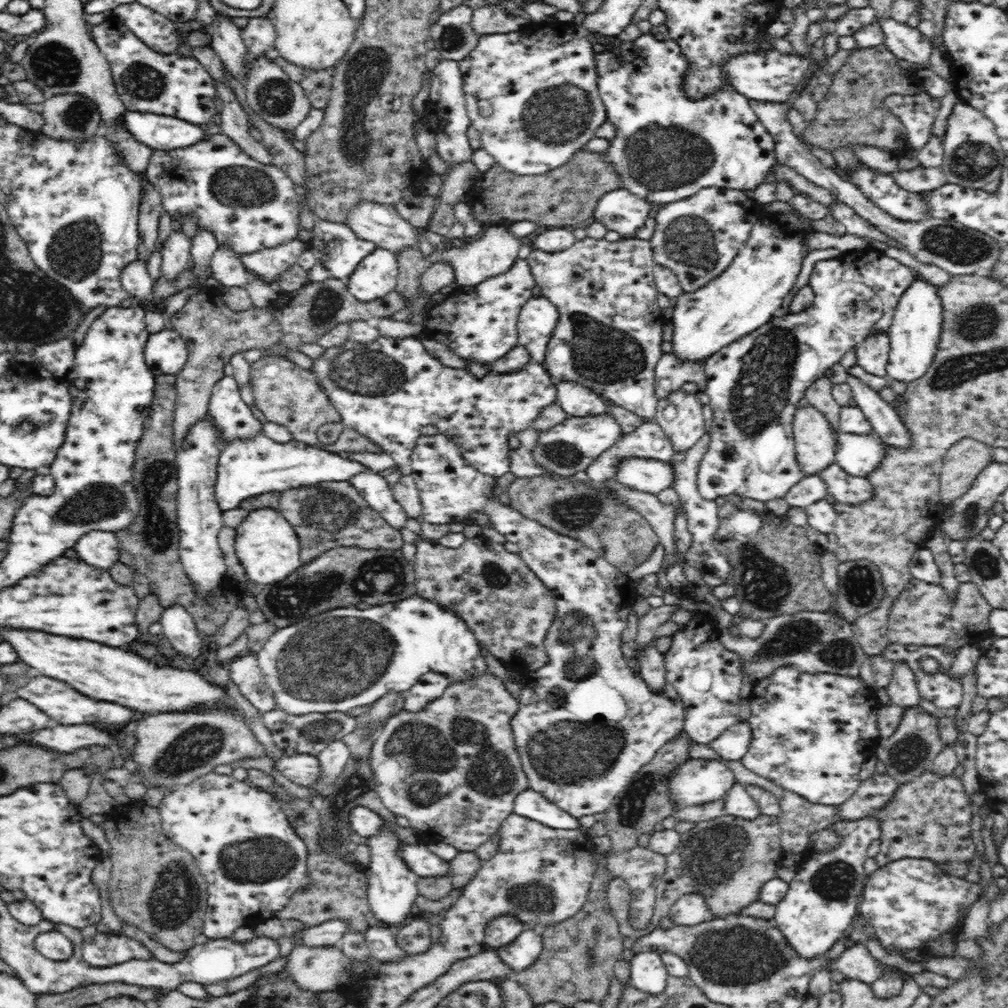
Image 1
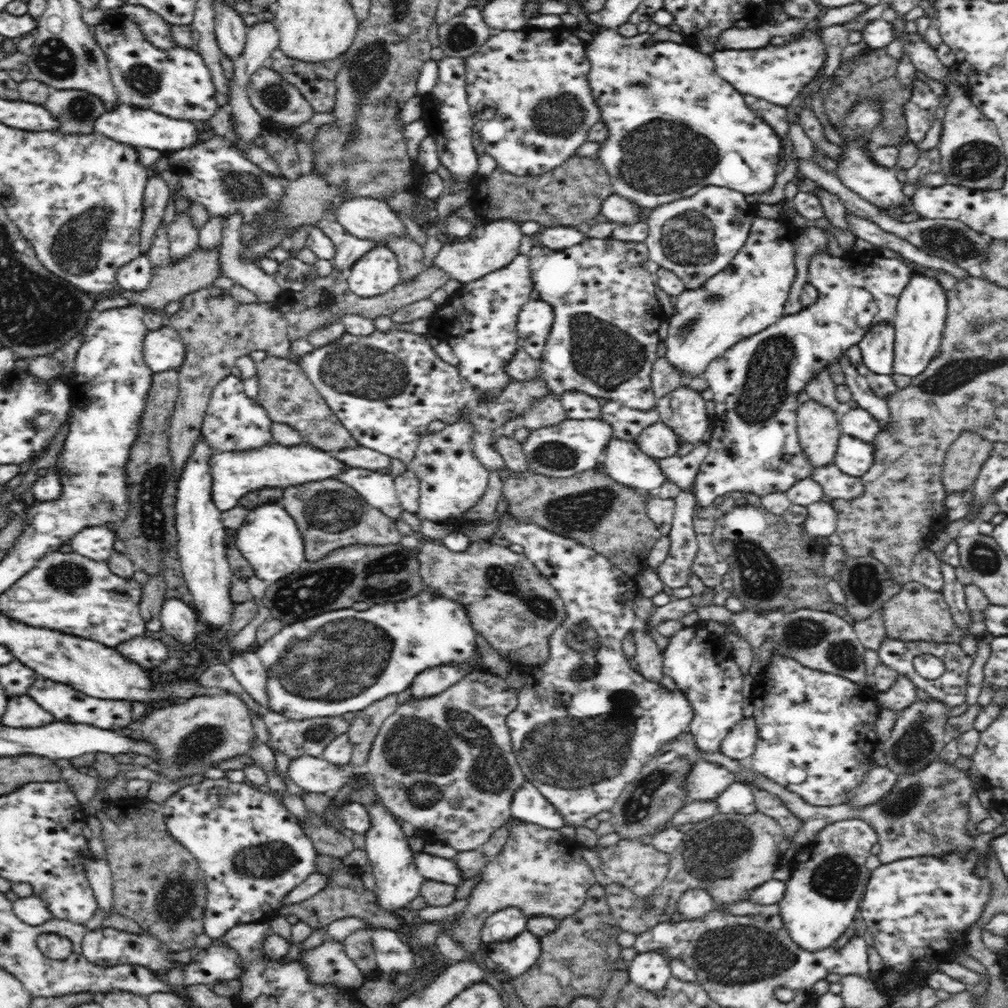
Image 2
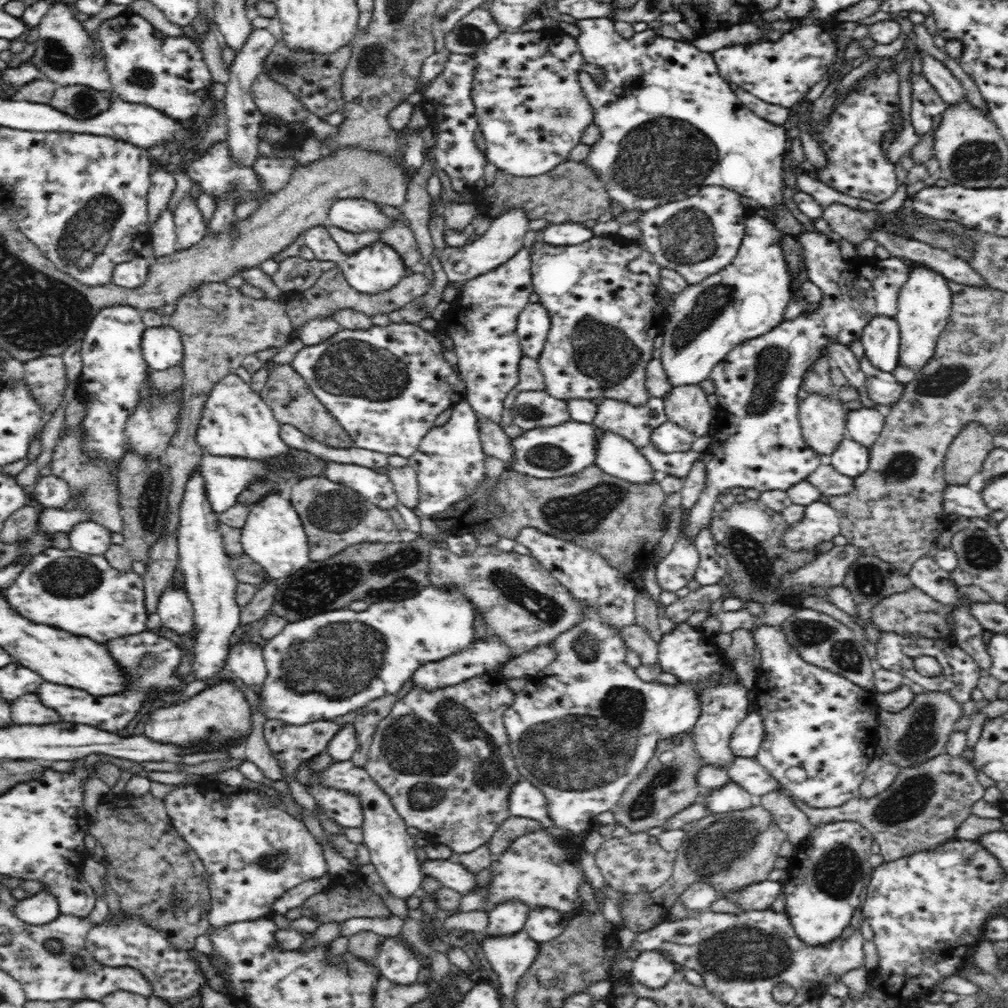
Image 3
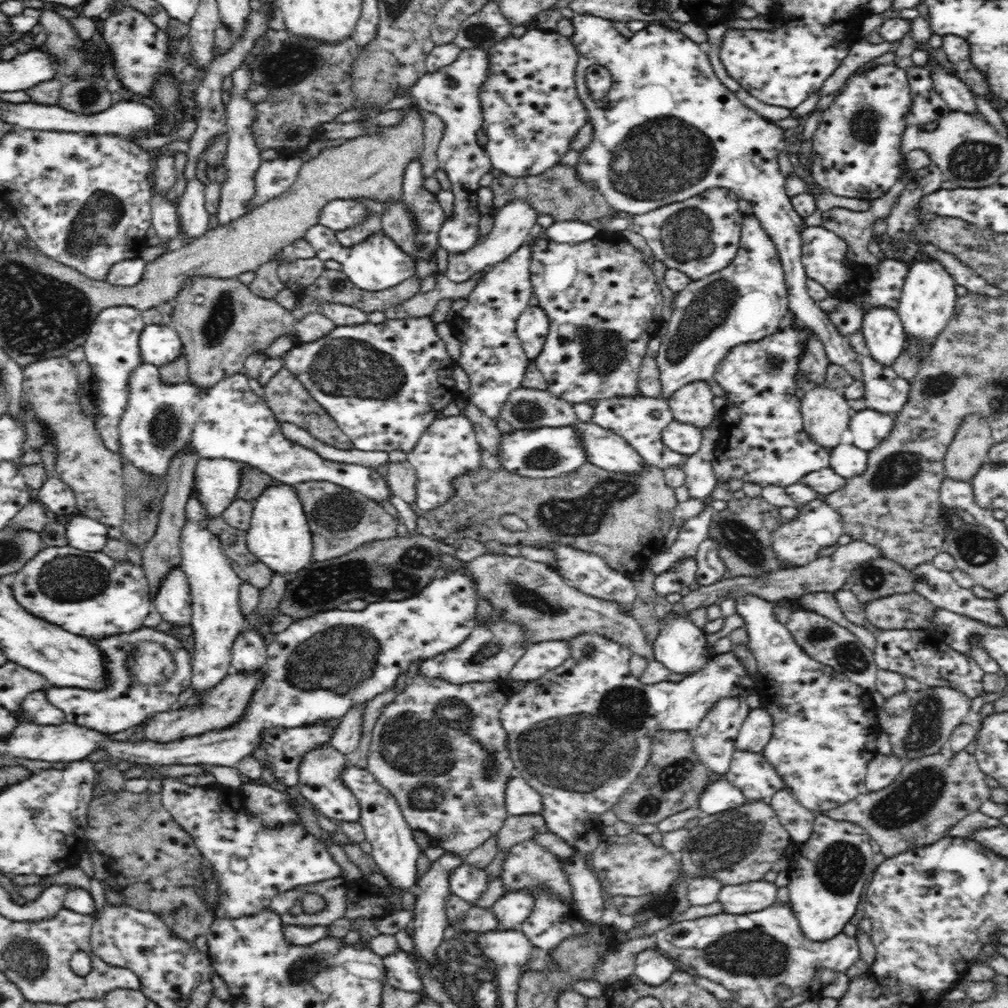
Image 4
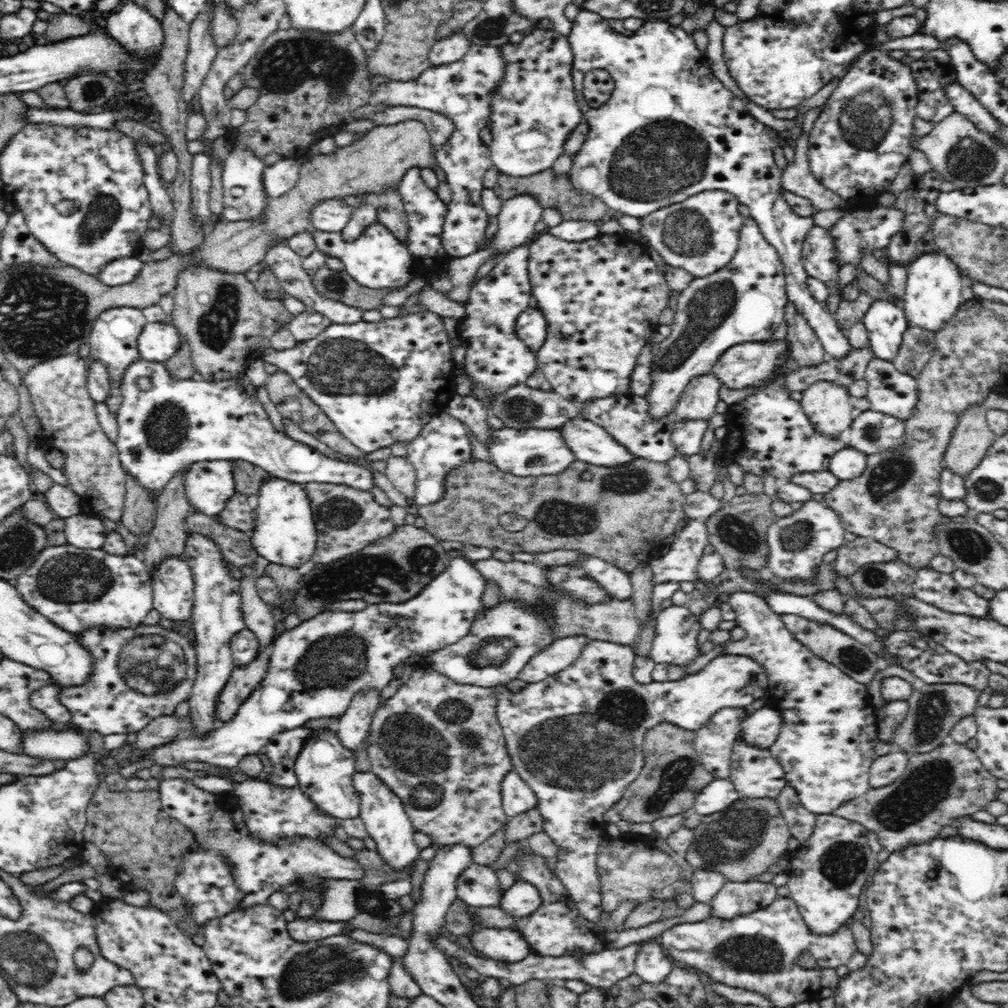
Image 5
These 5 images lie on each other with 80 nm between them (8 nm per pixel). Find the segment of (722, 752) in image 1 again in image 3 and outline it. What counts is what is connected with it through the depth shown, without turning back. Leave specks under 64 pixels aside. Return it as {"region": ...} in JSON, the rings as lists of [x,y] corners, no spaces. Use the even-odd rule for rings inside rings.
{"region":[[[752,712],[747,715],[745,720],[740,722],[729,742],[730,750],[735,757],[748,758],[748,756],[756,756],[764,740],[764,735],[766,735],[762,718],[764,717],[758,712]]]}

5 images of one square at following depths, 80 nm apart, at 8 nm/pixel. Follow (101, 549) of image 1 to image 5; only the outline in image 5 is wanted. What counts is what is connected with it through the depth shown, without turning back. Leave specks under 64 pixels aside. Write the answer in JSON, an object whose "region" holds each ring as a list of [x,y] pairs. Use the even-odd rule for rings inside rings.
{"region":[[[83,510],[80,514],[64,519],[67,542],[80,547],[101,549],[107,530],[98,516]]]}

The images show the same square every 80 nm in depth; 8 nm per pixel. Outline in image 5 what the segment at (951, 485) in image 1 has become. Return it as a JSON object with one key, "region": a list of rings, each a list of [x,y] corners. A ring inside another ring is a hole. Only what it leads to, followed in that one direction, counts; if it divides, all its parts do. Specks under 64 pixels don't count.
{"region":[[[976,404],[968,406],[962,414],[944,455],[944,467],[966,477],[990,451],[996,438],[986,418],[987,408]]]}

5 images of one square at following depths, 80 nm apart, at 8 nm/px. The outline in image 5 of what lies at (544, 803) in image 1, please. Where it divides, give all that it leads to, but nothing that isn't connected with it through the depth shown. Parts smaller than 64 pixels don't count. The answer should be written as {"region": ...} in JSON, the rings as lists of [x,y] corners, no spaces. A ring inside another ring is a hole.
{"region":[[[512,770],[502,778],[501,806],[508,817],[526,812],[530,808],[537,808],[537,796],[530,785]]]}

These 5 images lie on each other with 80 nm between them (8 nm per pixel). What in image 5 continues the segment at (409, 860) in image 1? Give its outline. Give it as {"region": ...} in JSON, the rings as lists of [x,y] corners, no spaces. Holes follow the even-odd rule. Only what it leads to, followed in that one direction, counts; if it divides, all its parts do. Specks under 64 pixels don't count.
{"region":[[[472,863],[457,877],[455,889],[458,899],[470,907],[498,907],[504,892],[500,891],[498,877],[496,877],[496,871],[493,868]]]}

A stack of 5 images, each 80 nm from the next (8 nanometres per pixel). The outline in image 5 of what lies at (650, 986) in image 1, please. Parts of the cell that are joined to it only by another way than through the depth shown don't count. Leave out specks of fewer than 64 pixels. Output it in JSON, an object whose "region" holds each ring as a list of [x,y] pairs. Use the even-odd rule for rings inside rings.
{"region":[[[644,941],[633,966],[639,980],[652,984],[662,982],[673,969],[673,960],[666,955],[660,943]]]}

